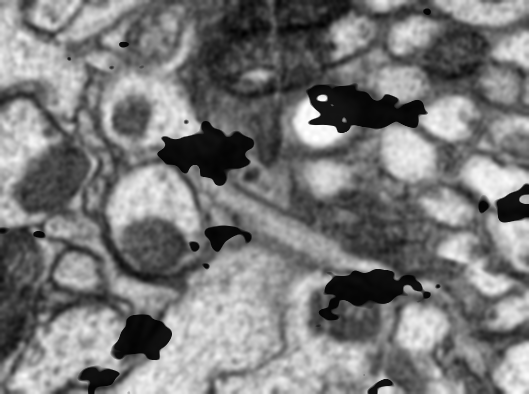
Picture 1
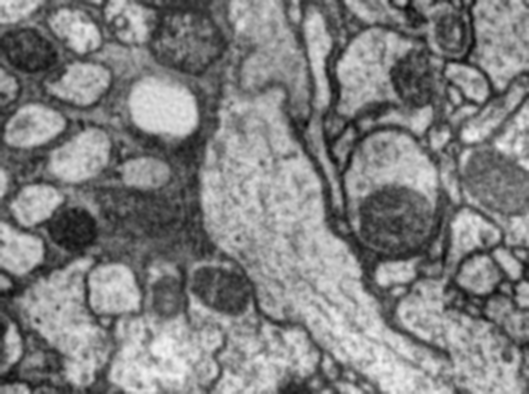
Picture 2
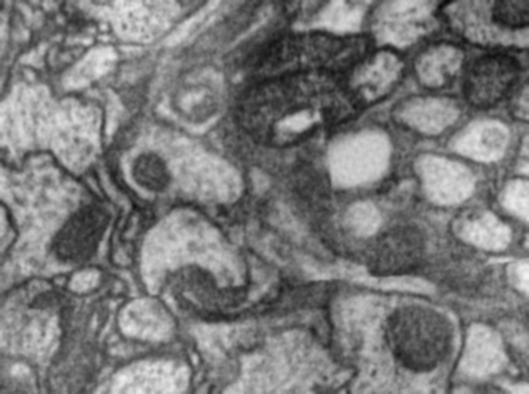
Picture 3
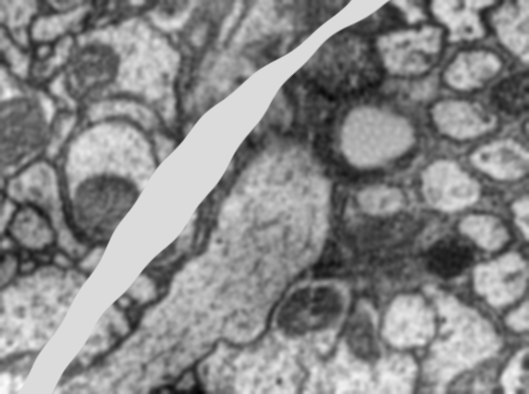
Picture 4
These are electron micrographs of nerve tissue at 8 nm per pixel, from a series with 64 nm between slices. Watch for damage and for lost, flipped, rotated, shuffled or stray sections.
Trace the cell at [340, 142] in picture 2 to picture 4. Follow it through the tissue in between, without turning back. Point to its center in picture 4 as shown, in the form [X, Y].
[165, 146]

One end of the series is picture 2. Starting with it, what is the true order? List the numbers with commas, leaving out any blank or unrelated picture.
2, 4, 1, 3

